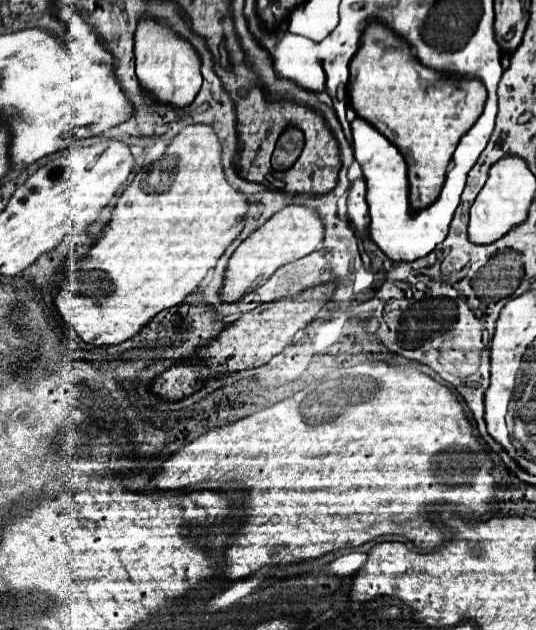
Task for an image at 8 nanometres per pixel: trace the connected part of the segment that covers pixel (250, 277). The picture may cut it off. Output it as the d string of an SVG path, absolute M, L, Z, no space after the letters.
M289 204L281 208L261 228L257 228L249 238L245 238L233 252L229 266L227 266L227 276L221 288L223 300L225 302L239 300L245 292L259 288L259 284L263 284L279 266L289 264L291 260L303 258L309 252L317 250L319 244L323 242L323 232L325 232L323 228L325 226L321 222L321 216L311 206Z

